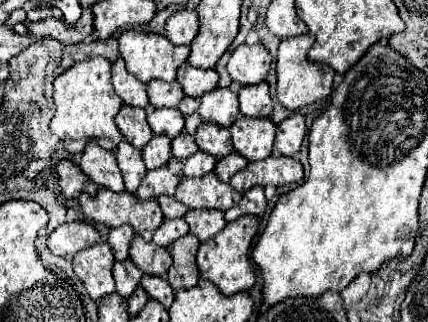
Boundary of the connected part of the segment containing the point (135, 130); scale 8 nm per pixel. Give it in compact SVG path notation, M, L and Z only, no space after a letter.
M123 105L115 117L115 123L117 123L119 131L123 133L125 141L135 145L137 149L141 149L153 137L153 131L151 131L145 115L147 115L145 109Z

